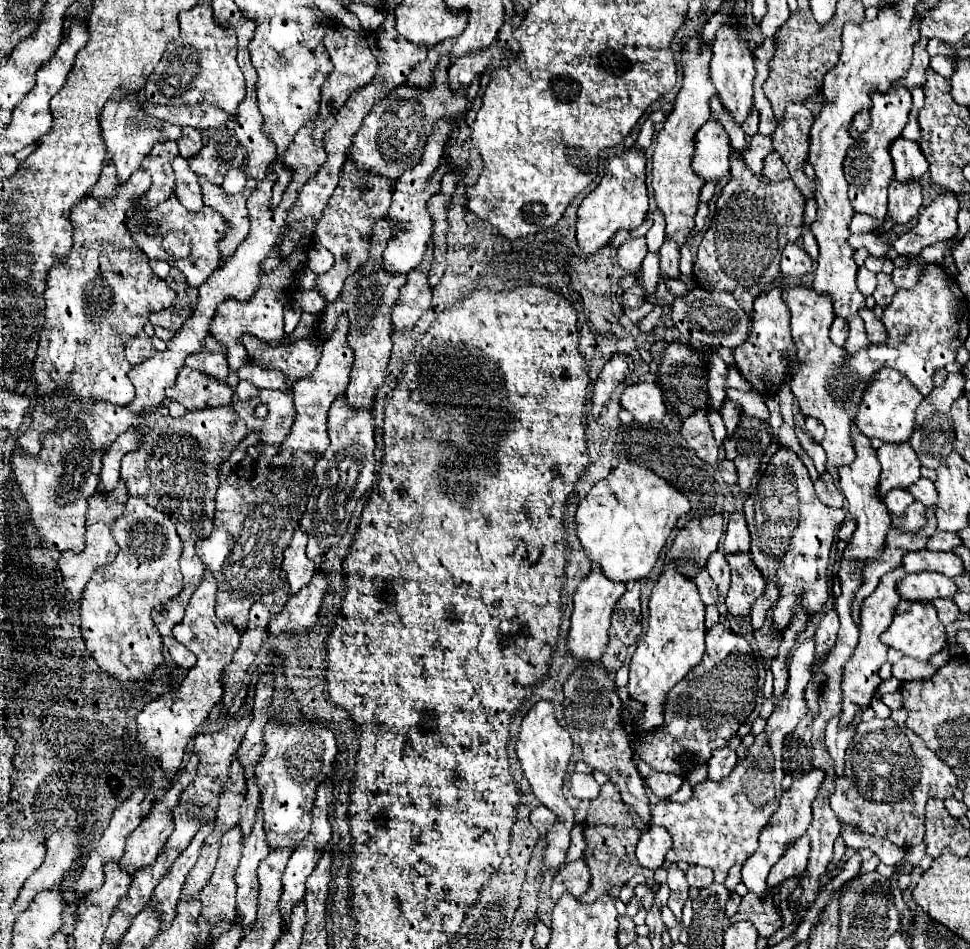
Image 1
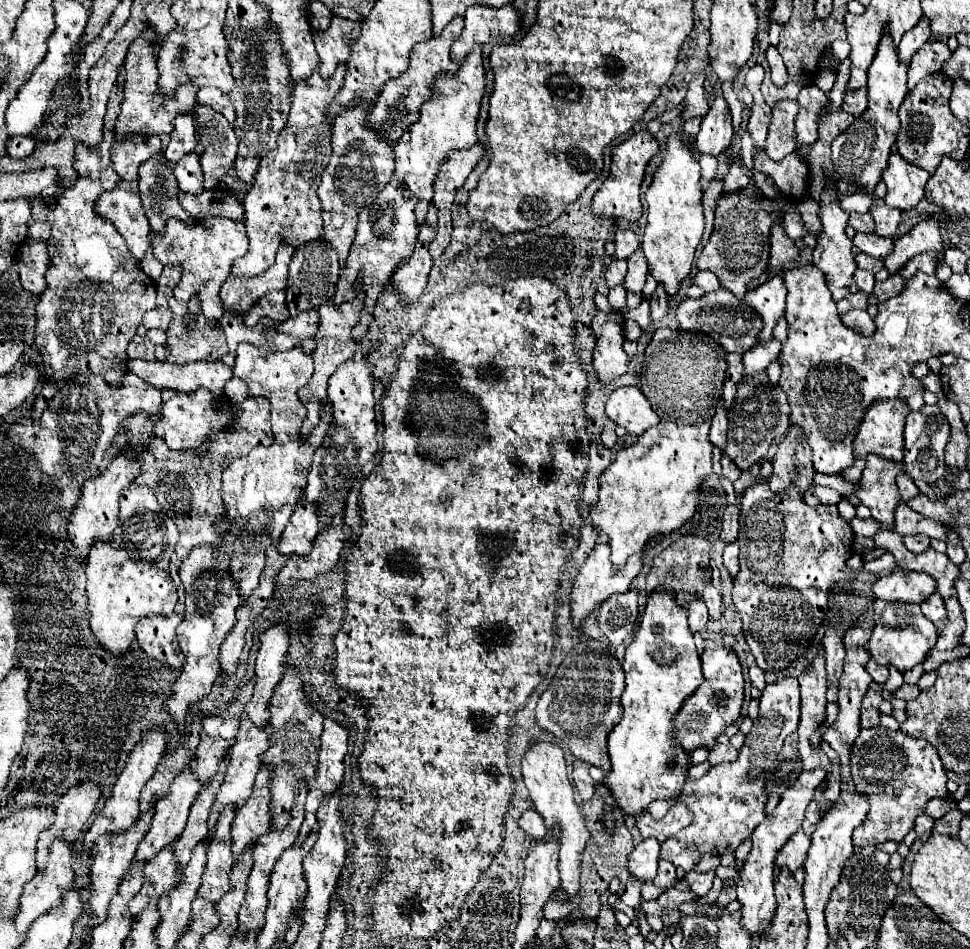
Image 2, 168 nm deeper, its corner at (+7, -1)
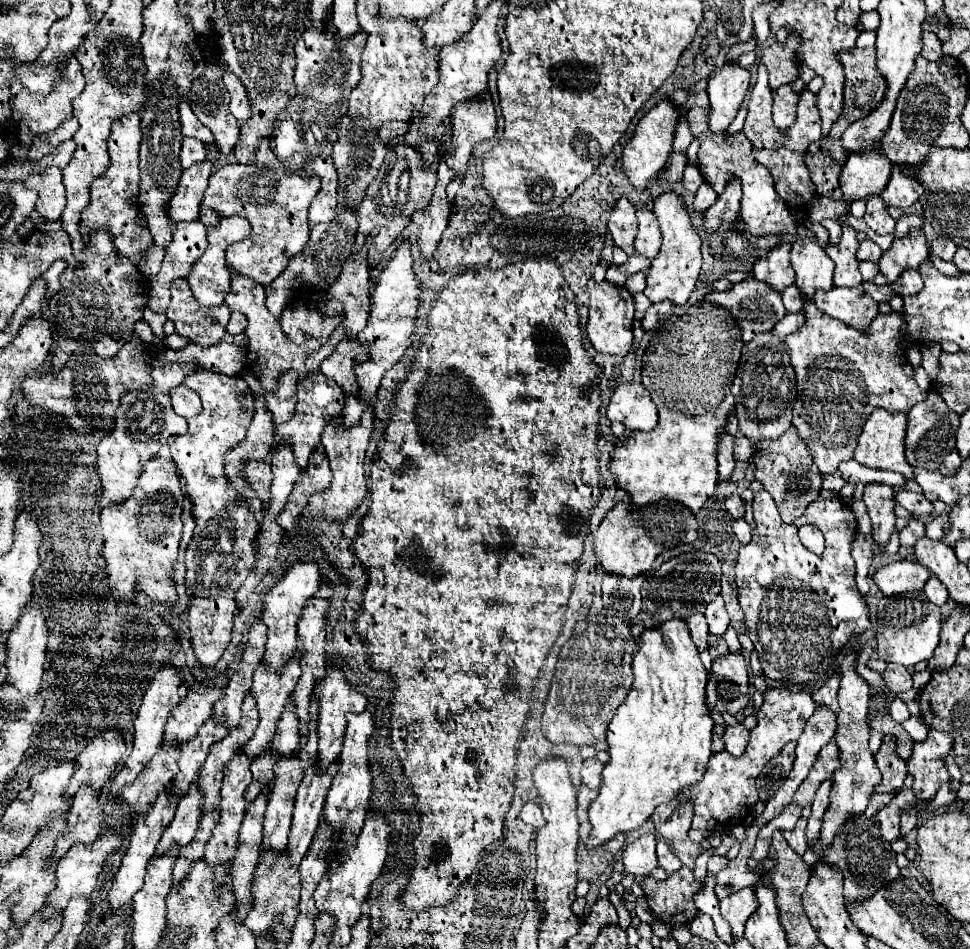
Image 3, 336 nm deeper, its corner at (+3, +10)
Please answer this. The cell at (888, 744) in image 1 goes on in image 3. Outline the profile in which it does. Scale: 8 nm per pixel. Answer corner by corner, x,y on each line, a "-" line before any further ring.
929,730
927,740
915,744
913,756
907,760
907,770
915,776
913,790
917,794
917,800
933,798
939,786
949,780
949,772
941,760
949,748
953,748
951,734
939,730

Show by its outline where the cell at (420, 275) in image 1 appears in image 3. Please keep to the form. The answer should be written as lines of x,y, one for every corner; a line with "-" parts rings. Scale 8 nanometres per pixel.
443,160
439,164
437,174
437,186
433,192
433,198
425,210
419,210
411,216
411,224
419,230
419,250
423,252
423,258
431,258
431,254
437,248
437,242
443,234
443,230
449,224
449,214
453,204
447,200
447,184
455,178
455,170
451,170

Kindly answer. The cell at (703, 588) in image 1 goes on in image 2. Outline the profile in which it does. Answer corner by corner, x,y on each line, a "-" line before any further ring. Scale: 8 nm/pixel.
695,599
693,603
687,605
687,615
689,615
689,627
693,633
705,629
707,621
709,621
709,613
707,613
707,607
705,607
705,601
703,599

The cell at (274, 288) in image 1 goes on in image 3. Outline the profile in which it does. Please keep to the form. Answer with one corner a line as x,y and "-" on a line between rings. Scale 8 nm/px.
269,138
259,142
257,158
253,164
225,164
217,168
203,196
203,204
217,210
221,216
239,214
249,220
251,234
227,248
227,266
233,274
253,278
267,286
289,264
289,260
303,250
309,240
309,204
319,192
317,176
303,176
299,172
285,172
283,164
275,158

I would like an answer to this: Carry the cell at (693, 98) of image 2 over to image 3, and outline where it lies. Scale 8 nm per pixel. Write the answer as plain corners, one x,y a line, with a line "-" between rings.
699,92
695,96
695,102
691,106
691,112
687,112
687,120
691,124
693,136
701,142
699,148
699,172
703,174
705,182
717,192
717,196
723,192
731,176
737,176
743,186
743,198
741,198
741,222
743,222
743,232
753,234
753,236
763,236
763,234
795,234
797,224
791,218
791,212
787,204
779,198
773,186
773,178
765,166
761,166
755,156
753,156
753,144
743,132
737,134
715,134
707,128
707,116
711,114
711,106
707,100
705,92

